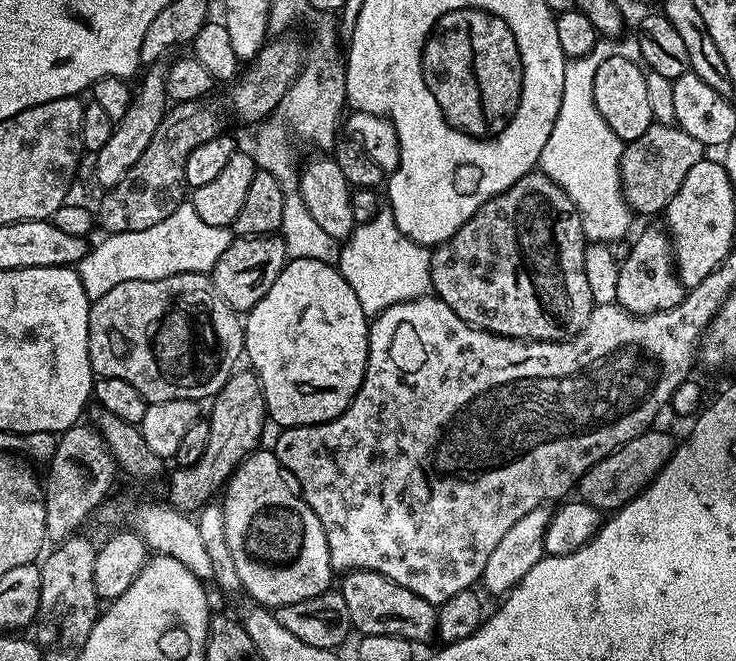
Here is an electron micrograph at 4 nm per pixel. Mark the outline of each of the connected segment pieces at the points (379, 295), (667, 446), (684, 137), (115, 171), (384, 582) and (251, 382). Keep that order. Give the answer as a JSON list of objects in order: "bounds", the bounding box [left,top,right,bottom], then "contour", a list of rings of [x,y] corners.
[{"bounds":[255,19,431,320],"contour":[[[331,19],[321,20],[324,21],[317,26],[312,44],[310,40],[310,51],[307,53],[304,68],[280,104],[280,120],[269,119],[261,127],[265,128],[256,136],[255,158],[263,171],[278,178],[284,191],[279,235],[284,237],[289,257],[293,260],[314,258],[318,262],[336,264],[343,278],[357,295],[364,316],[372,320],[394,304],[419,300],[431,293],[431,249],[406,238],[398,230],[392,210],[382,206],[377,209],[374,218],[361,221],[352,229],[351,235],[341,245],[342,250],[339,252],[336,249],[339,248],[338,241],[330,238],[330,234],[326,234],[326,230],[322,230],[322,226],[318,226],[314,218],[310,218],[310,210],[306,210],[302,202],[299,193],[298,163],[296,164],[295,158],[292,157],[292,132],[298,139],[320,148],[316,150],[331,149],[338,139],[336,131],[340,128],[340,111],[345,111],[348,98],[344,73],[346,64],[342,59],[342,48],[339,48],[341,45],[338,43],[337,29]]]},{"bounds":[578,430,674,514],"contour":[[[649,430],[638,434],[621,448],[615,448],[610,455],[602,458],[578,481],[578,496],[585,504],[599,508],[601,513],[611,514],[617,508],[628,504],[647,488],[648,483],[661,472],[666,462],[672,457],[674,440],[664,432]]]},{"bounds":[620,122,705,216],"contour":[[[653,122],[642,138],[625,143],[620,159],[620,191],[624,193],[624,201],[633,213],[641,212],[644,216],[663,213],[670,198],[674,198],[678,186],[682,186],[686,170],[690,170],[694,162],[705,159],[705,156],[705,145],[690,138],[690,134],[678,126]]]},{"bounds":[92,66,170,190],"contour":[[[160,66],[149,67],[143,73],[144,81],[138,86],[135,85],[130,110],[126,110],[126,114],[121,120],[115,121],[110,134],[110,142],[106,142],[106,146],[102,146],[102,150],[95,152],[96,165],[92,168],[92,176],[96,179],[100,190],[118,186],[118,182],[122,182],[122,178],[126,178],[130,166],[134,166],[134,162],[138,162],[138,158],[142,158],[146,146],[150,146],[150,138],[154,138],[154,130],[158,130],[158,122],[162,122],[170,104],[164,74],[165,69]]]},{"bounds":[338,568,437,642],"contour":[[[358,568],[354,572],[345,572],[342,579],[344,581],[341,584],[339,581],[338,591],[342,594],[342,598],[346,598],[346,610],[350,610],[350,622],[353,629],[360,636],[394,634],[398,638],[406,638],[413,642],[419,642],[419,640],[428,640],[430,638],[432,640],[437,635],[437,605],[426,602],[424,598],[418,598],[418,594],[414,594],[414,590],[406,590],[406,586],[398,586],[398,582],[394,582],[382,574],[371,572],[365,568]]]},{"bounds":[167,370,266,514],"contour":[[[237,370],[224,383],[222,390],[216,393],[212,404],[212,416],[208,420],[210,426],[210,443],[207,444],[202,458],[194,466],[177,467],[176,473],[168,480],[167,503],[178,512],[185,514],[199,513],[212,496],[227,485],[232,472],[250,453],[257,451],[260,435],[266,425],[266,409],[264,407],[264,391],[260,389],[260,380],[251,370]]]}]

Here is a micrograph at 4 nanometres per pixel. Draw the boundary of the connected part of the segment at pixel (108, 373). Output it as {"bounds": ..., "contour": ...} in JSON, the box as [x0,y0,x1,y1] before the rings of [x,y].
{"bounds":[88,272,244,404],"contour":[[[183,272],[170,278],[122,282],[122,286],[114,286],[114,290],[102,294],[102,298],[91,301],[88,309],[88,353],[93,373],[97,377],[126,378],[126,382],[130,382],[130,386],[134,386],[134,390],[138,390],[138,394],[142,394],[142,398],[149,404],[172,402],[172,394],[176,392],[172,388],[166,388],[166,384],[160,380],[148,352],[146,332],[152,320],[166,306],[168,298],[172,294],[188,290],[206,290],[212,300],[214,326],[220,332],[224,348],[228,350],[228,358],[230,362],[239,365],[244,356],[244,326],[241,317],[218,294],[212,284],[211,275],[203,272]]]}

